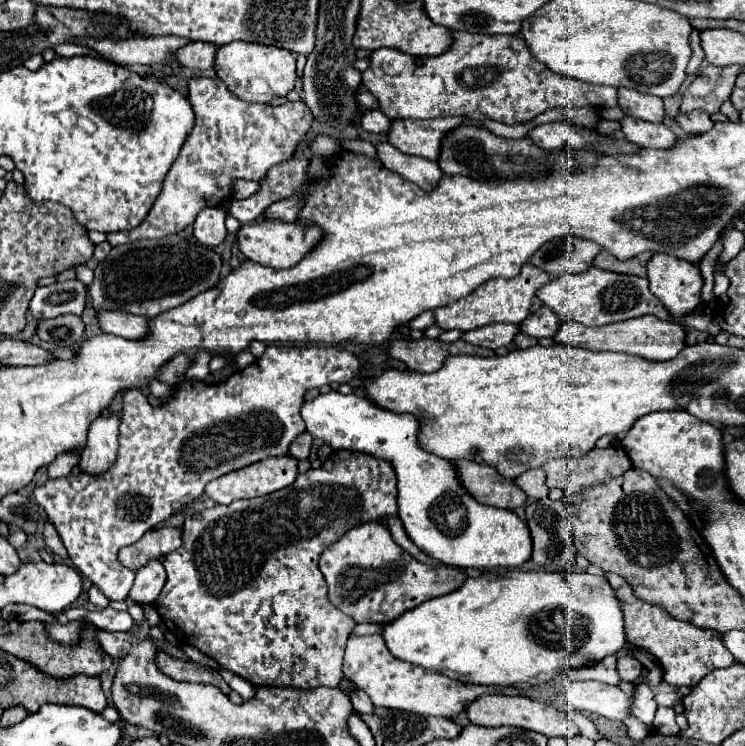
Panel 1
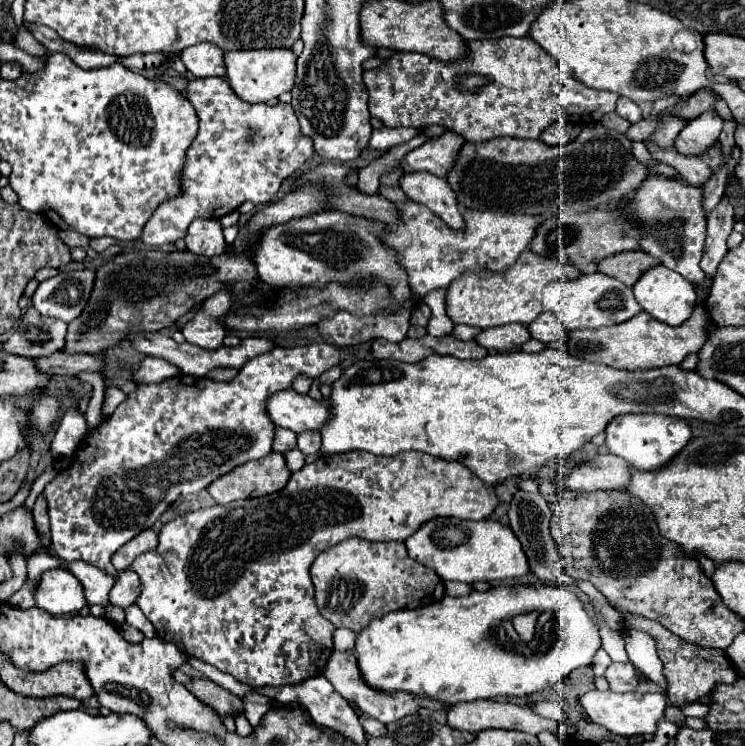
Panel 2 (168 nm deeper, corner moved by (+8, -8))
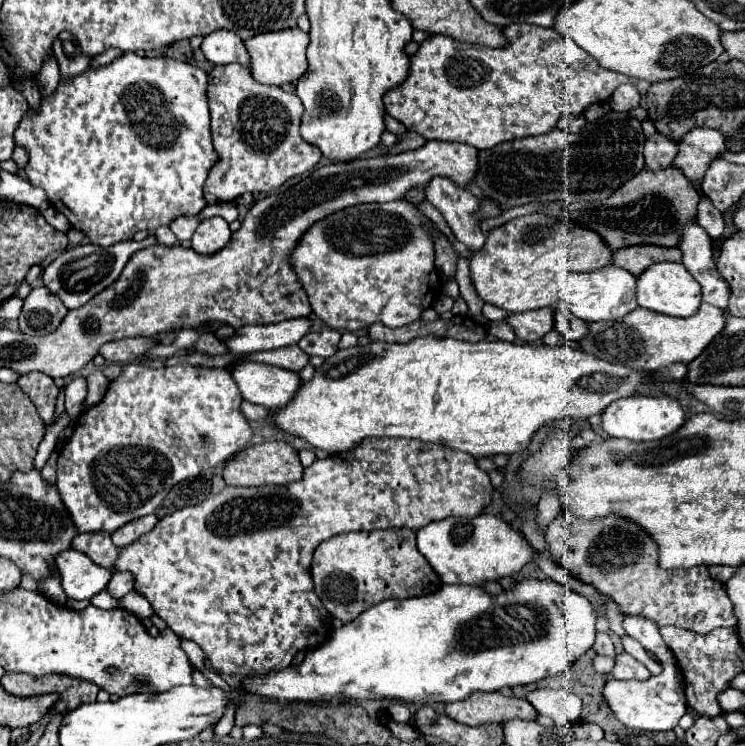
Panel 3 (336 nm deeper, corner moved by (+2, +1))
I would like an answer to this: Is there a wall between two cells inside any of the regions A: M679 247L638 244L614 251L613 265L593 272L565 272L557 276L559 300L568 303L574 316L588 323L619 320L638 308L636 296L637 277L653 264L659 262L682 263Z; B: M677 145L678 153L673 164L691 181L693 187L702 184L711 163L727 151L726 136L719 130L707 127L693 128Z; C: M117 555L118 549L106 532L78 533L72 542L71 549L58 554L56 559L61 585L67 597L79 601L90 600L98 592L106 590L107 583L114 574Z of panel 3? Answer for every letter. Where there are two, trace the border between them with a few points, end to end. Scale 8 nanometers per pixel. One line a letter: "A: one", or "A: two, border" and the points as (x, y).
A: two, border (613, 265), (624, 268), (636, 277)
B: one
C: two, border (71, 549), (82, 551), (95, 563), (113, 570)

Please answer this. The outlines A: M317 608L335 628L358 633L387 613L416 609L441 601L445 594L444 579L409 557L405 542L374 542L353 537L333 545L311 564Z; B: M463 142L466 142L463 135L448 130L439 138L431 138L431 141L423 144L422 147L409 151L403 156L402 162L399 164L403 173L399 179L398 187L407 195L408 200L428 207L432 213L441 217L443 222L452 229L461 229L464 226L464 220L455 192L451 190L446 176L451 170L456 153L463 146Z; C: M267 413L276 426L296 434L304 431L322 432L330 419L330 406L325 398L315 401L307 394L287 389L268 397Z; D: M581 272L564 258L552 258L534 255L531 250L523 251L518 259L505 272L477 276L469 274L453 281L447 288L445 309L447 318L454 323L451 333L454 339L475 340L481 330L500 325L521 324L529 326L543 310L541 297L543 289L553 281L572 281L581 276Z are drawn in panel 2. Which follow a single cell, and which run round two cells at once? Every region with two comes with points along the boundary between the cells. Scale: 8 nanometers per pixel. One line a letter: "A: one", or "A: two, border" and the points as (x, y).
A: one
B: two, border (403, 172), (426, 171), (445, 177)
C: one
D: two, border (454, 325), (461, 323), (477, 326), (482, 329)

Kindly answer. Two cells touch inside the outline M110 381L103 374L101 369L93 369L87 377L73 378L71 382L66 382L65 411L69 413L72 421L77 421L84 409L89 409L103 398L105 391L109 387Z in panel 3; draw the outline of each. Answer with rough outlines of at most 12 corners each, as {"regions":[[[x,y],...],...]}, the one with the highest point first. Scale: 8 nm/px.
{"regions":[[[101,369],[86,377],[87,396],[83,409],[89,409],[103,398],[110,381]],[[84,377],[64,386],[65,411],[77,421],[87,396]]]}

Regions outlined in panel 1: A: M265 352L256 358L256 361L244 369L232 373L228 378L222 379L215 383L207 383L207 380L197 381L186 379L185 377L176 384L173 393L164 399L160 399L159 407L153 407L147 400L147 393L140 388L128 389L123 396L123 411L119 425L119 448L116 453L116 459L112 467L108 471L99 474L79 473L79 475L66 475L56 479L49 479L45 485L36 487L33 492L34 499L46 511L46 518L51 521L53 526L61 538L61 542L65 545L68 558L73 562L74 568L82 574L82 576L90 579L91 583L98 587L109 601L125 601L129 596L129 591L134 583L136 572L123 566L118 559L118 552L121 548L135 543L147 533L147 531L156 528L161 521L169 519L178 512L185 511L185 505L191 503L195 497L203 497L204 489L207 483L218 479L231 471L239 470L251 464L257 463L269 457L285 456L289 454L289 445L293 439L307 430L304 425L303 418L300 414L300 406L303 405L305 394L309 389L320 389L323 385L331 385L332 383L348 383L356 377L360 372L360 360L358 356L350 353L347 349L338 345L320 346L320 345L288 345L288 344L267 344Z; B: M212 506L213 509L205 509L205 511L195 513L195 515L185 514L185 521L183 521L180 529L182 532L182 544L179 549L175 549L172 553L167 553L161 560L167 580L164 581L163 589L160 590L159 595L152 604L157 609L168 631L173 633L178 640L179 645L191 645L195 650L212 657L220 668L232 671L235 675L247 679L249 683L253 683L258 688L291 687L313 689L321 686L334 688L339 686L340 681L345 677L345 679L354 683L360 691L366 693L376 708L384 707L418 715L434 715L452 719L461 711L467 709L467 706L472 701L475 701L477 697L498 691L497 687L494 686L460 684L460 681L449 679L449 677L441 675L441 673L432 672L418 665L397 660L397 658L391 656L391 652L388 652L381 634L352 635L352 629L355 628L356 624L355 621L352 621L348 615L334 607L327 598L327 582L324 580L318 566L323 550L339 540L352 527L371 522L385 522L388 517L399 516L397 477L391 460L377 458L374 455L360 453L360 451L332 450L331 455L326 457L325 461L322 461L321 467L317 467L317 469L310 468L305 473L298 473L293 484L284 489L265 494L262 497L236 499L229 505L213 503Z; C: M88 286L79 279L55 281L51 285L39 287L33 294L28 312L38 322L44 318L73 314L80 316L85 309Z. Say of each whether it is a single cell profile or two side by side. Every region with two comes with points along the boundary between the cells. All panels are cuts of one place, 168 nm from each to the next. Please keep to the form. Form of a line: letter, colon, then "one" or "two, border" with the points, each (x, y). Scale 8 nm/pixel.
A: one
B: two, border (351, 634), (346, 640), (343, 649), (341, 667), (343, 677)
C: one

